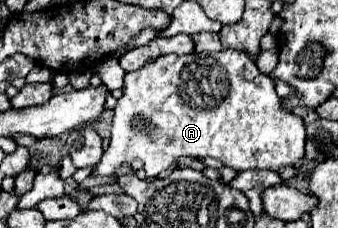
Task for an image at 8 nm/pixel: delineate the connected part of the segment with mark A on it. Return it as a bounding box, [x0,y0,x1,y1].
[92,49,304,177]

